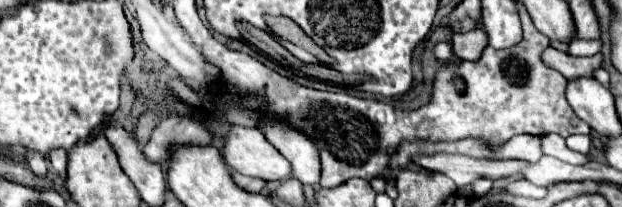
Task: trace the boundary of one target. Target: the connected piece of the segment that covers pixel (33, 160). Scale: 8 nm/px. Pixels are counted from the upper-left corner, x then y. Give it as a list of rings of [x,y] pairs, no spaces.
[[[29,152],[27,162],[29,162],[31,170],[33,170],[37,176],[45,176],[45,174],[47,174],[47,160],[45,160],[41,154],[31,154],[31,152]]]

